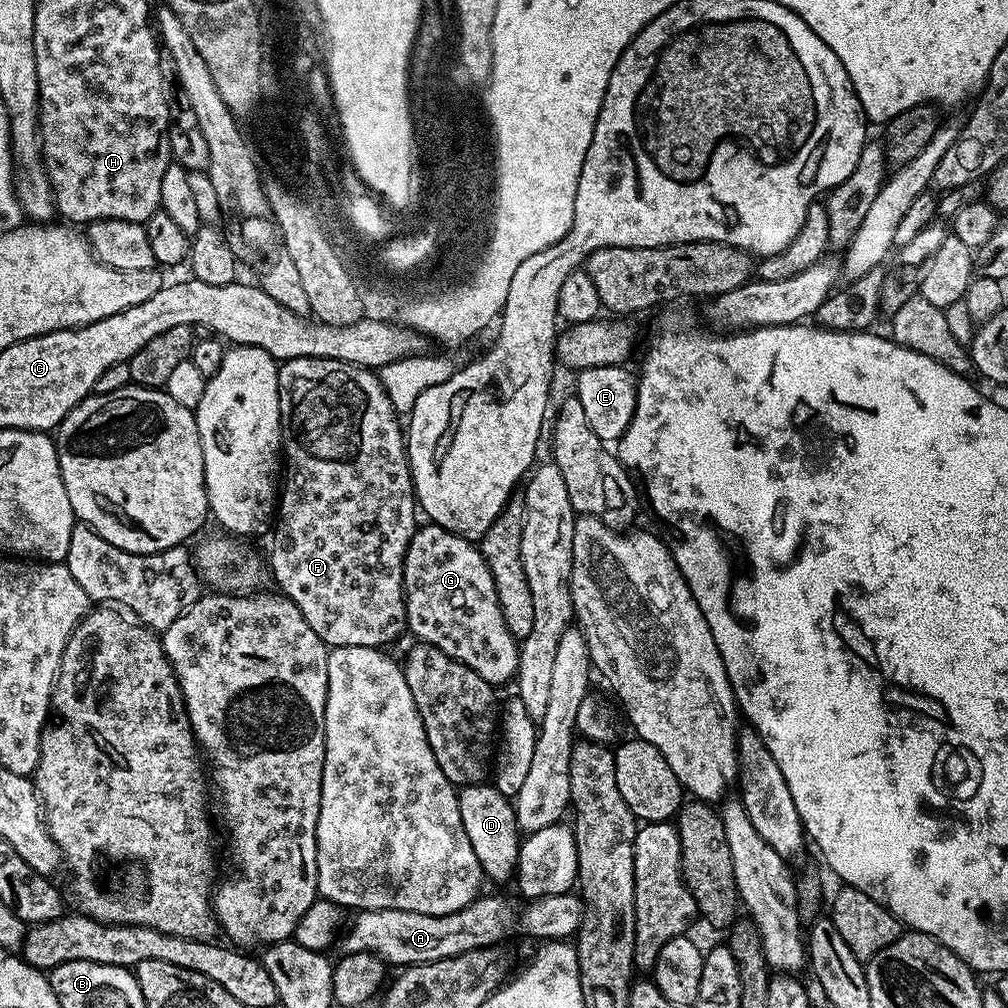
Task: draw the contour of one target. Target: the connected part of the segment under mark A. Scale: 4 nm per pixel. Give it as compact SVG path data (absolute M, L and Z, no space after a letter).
M485 894L479 895L476 899L474 899L471 902L471 904L468 904L462 910L455 911L454 914L448 914L448 915L419 914L415 913L414 911L408 911L408 910L359 911L355 915L357 917L355 918L352 926L349 928L346 936L344 938L343 936L341 937L340 943L342 942L342 948L343 948L341 949L341 951L345 955L348 955L350 953L360 953L360 952L374 953L376 956L380 957L381 960L383 960L385 963L388 963L389 965L394 964L398 966L397 968L405 968L411 964L425 964L426 962L441 961L442 958L456 957L458 954L469 952L472 949L495 947L496 945L503 943L504 941L502 940L506 938L510 938L512 936L517 937L518 935L521 935L522 916L518 913L520 909L519 903L516 904L512 899L506 898L504 896L498 897L498 896L484 896L484 895Z

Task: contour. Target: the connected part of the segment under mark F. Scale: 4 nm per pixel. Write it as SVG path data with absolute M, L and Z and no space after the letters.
M299 356L293 360L285 360L279 365L280 373L278 374L278 394L280 395L280 438L282 441L282 487L278 492L278 511L274 516L274 531L272 536L272 564L270 560L270 576L277 584L279 591L287 596L289 600L294 602L294 606L298 606L298 610L302 610L302 618L306 618L306 622L310 622L310 630L314 630L314 634L318 634L318 638L322 638L322 642L328 645L329 649L341 648L342 646L366 646L367 648L383 649L384 644L392 644L400 635L405 635L408 619L406 618L406 606L404 605L404 555L408 549L410 538L416 533L418 527L418 505L416 503L416 493L412 491L412 472L408 468L408 454L406 451L406 432L398 421L398 414L394 410L394 406L390 402L390 398L386 394L384 384L380 380L379 375L371 368L360 368L356 364L347 364L341 360L327 360L326 358L318 358L317 356Z

